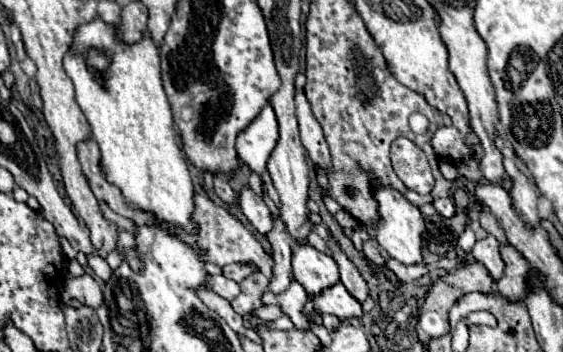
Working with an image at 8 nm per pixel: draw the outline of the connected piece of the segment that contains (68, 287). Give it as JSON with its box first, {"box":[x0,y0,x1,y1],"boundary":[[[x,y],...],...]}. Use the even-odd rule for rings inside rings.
{"box":[61,273,103,309],"boundary":[[[87,273],[83,277],[65,281],[61,301],[65,301],[65,299],[79,299],[83,305],[87,305],[91,309],[99,309],[103,305],[103,293],[101,293],[99,285],[95,283],[95,279]]]}

